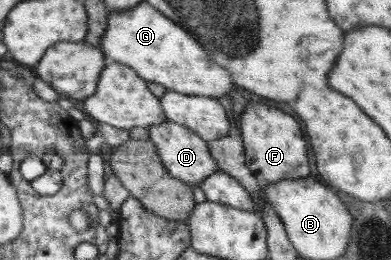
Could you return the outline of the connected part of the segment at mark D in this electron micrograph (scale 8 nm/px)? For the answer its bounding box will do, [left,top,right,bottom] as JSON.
[147,120,219,187]

